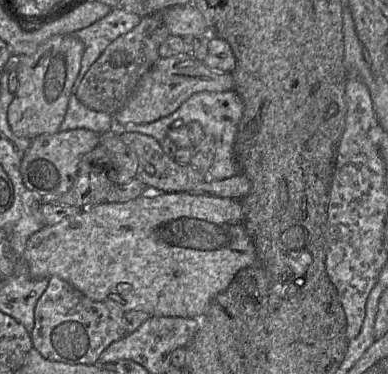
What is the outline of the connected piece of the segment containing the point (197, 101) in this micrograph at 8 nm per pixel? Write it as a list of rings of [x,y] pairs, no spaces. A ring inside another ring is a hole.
[[[235,90],[222,92],[201,91],[190,96],[172,114],[146,124],[120,124],[112,115],[110,132],[121,135],[124,132],[137,132],[149,135],[160,143],[167,137],[172,126],[187,125],[198,122],[203,128],[205,136],[212,136],[215,140],[215,155],[213,163],[208,170],[207,180],[224,180],[241,172],[241,167],[235,158],[234,145],[237,137],[239,123],[242,119],[244,104]]]

